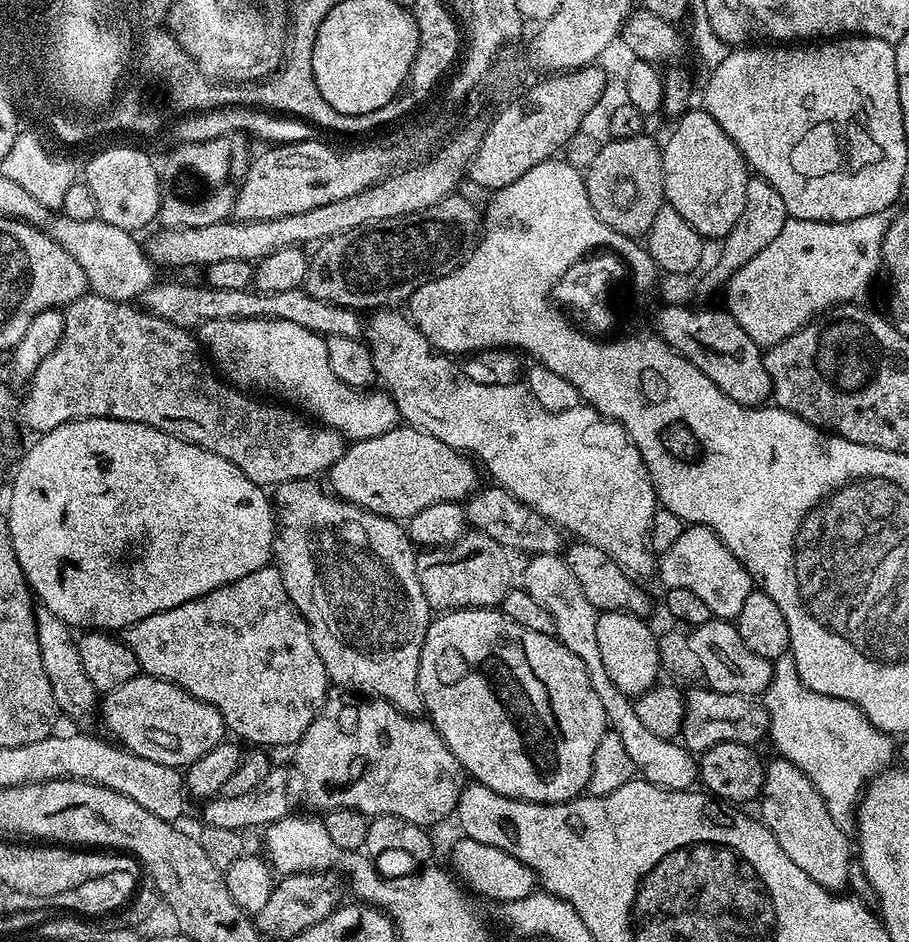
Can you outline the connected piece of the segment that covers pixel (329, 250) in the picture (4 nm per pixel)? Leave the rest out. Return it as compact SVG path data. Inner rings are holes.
M460 195L447 196L442 202L438 202L438 206L430 206L430 210L418 210L418 214L386 218L319 241L315 249L317 252L311 253L308 262L302 285L304 291L322 302L341 304L344 308L353 310L396 308L403 305L412 299L418 286L450 274L475 250L482 232L482 212L479 207L476 209L466 197Z

